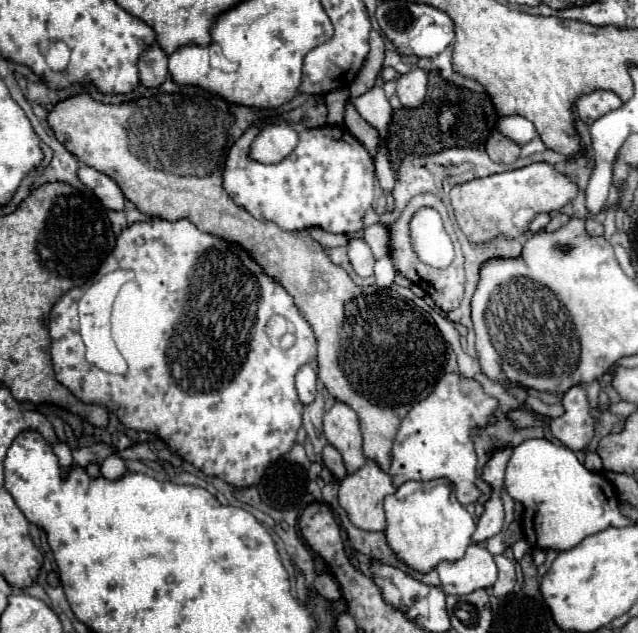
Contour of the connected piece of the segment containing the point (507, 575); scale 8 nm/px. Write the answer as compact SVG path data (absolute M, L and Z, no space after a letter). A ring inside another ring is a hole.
M495 555L495 563L497 563L497 569L499 569L499 577L497 577L495 585L493 585L493 595L495 597L505 597L513 589L515 579L517 579L515 565L505 555Z

